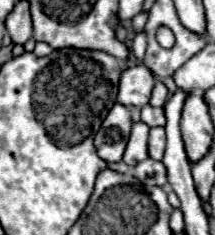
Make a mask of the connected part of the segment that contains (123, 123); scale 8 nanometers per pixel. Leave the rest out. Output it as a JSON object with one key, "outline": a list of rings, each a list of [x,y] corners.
{"outline":[[[115,103],[113,109],[107,113],[99,133],[95,135],[97,155],[107,163],[117,163],[123,159],[125,145],[131,133],[131,113],[125,105]]]}

